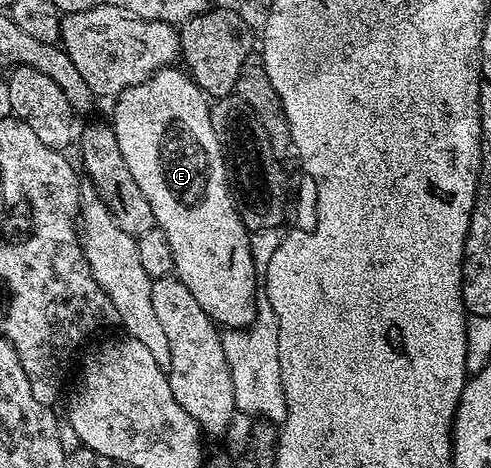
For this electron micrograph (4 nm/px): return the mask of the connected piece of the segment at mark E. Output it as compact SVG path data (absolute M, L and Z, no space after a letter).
M172 66L165 67L162 71L156 71L151 78L139 85L126 87L120 95L116 96L114 103L117 104L113 107L111 126L115 133L115 141L119 141L119 153L123 153L123 161L127 161L127 169L131 169L131 177L135 177L135 185L139 185L139 189L143 189L143 197L147 197L147 201L151 201L151 213L155 213L157 226L167 237L169 252L173 254L173 270L176 279L189 290L191 297L199 305L199 309L203 309L203 313L209 316L218 328L244 329L248 327L256 317L259 306L258 300L253 300L256 295L259 295L259 276L255 269L255 261L251 257L251 245L249 244L251 232L243 225L237 212L237 206L233 204L233 193L229 190L227 182L227 159L221 150L221 143L215 137L215 129L211 129L209 117L211 107L207 102L205 92L193 84L193 80L184 70Z

